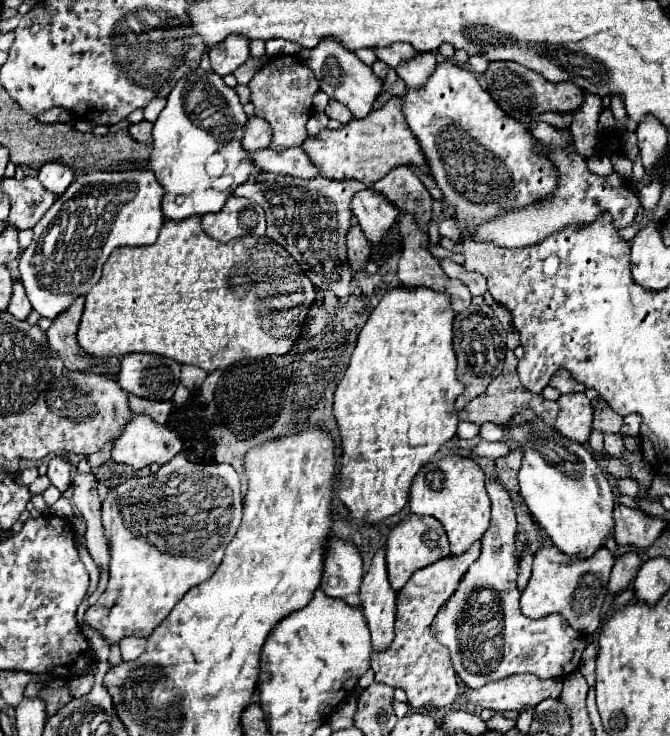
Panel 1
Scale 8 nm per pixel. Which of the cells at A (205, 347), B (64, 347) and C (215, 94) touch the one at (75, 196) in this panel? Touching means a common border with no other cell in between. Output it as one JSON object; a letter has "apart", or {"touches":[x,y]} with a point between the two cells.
{"A":{"touches":[120,246]},"B":{"touches":[67,307]},"C":{"touches":[163,190]}}

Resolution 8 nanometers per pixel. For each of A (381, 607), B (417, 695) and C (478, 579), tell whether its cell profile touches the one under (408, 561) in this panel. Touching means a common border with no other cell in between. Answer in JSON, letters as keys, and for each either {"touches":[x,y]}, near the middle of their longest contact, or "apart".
{"A":{"touches":[387,571]},"B":{"touches":[422,568]},"C":"apart"}

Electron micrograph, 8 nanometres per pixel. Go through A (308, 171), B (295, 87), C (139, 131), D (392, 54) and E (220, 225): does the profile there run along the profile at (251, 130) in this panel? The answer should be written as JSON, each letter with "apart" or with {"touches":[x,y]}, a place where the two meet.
{"A":{"touches":[258,148]},"B":{"touches":[268,125]},"C":"apart","D":"apart","E":"apart"}

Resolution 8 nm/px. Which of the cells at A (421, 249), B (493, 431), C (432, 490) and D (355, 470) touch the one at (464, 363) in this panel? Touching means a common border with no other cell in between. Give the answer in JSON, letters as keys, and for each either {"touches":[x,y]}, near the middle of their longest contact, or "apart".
{"A":{"touches":[464,310]},"B":"apart","C":"apart","D":{"touches":[460,380]}}

